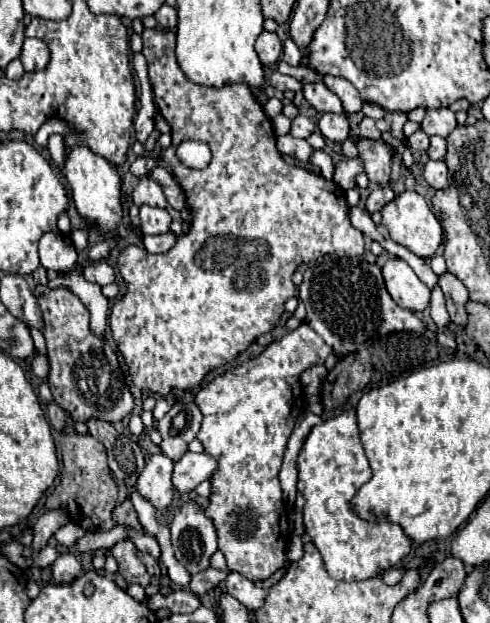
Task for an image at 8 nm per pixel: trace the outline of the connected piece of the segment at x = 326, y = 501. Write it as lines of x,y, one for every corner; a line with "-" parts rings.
343,411
311,429
299,459
297,489
305,497
305,533
317,545
325,569
333,579
363,581
399,565
411,551
411,539
397,523
363,521
349,509
349,499
371,479
371,467
359,441
355,411

